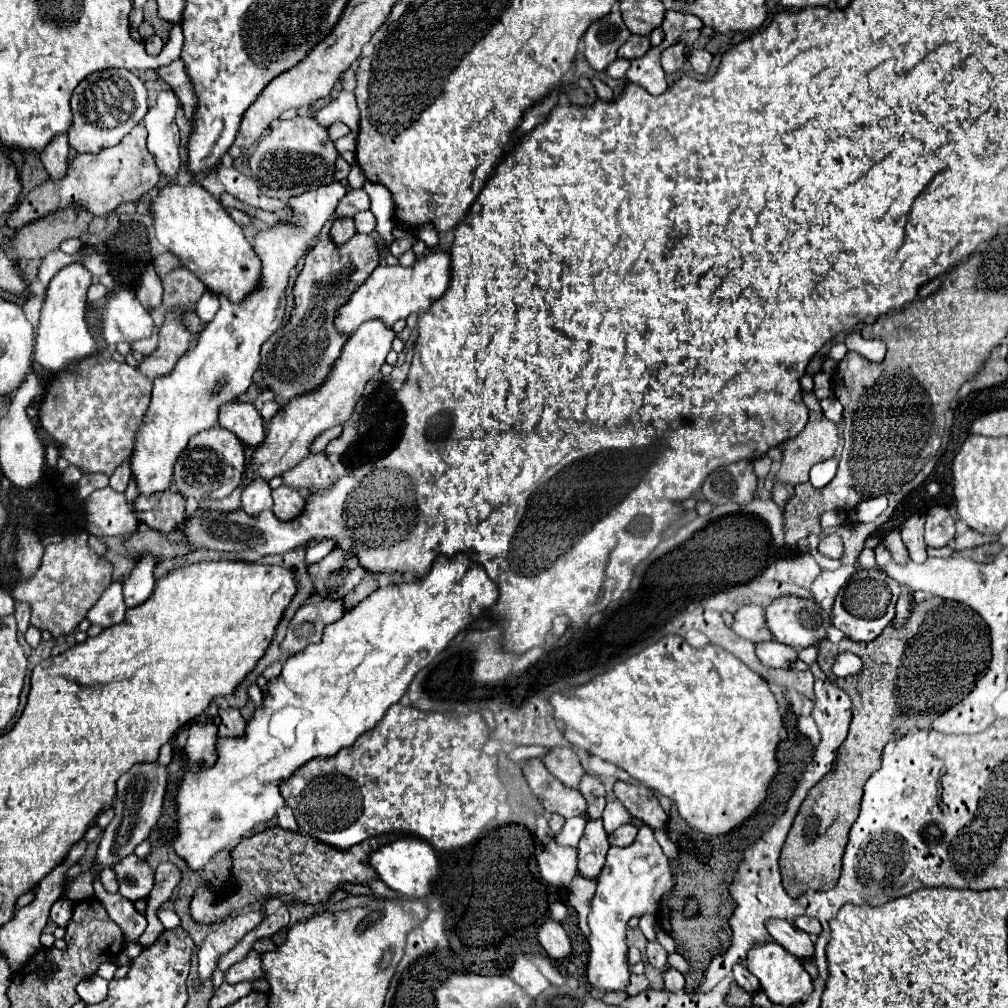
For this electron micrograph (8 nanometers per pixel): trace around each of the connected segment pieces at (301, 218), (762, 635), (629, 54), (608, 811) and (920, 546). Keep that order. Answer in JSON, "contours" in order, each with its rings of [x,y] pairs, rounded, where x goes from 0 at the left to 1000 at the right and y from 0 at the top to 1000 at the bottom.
{"contours":[[[[330,181],[326,185],[314,187],[313,190],[309,188],[289,196],[285,204],[293,214],[287,220],[271,224],[267,230],[257,230],[251,238],[251,246],[261,260],[257,290],[245,294],[245,298],[239,302],[231,302],[229,298],[223,298],[223,294],[217,294],[219,306],[199,329],[195,343],[178,355],[172,369],[154,377],[150,401],[140,419],[140,425],[134,431],[132,452],[128,456],[130,472],[134,474],[138,490],[152,492],[156,488],[166,488],[170,484],[176,452],[182,448],[188,435],[199,427],[211,425],[217,415],[217,405],[235,397],[247,385],[249,373],[257,365],[259,341],[279,325],[287,270],[303,252],[305,244],[314,240],[316,228],[342,192],[344,187]]],[[[743,599],[737,601],[733,607],[729,607],[729,617],[725,621],[733,631],[745,635],[745,637],[761,637],[767,635],[767,629],[759,615],[759,603]]],[[[626,34],[624,40],[614,48],[614,56],[616,56],[616,58],[622,58],[622,60],[636,58],[644,48],[646,48],[646,42],[644,42],[642,36]]],[[[604,794],[602,796],[602,802],[600,802],[600,806],[598,806],[596,812],[598,812],[598,819],[600,819],[600,825],[602,827],[606,827],[616,817],[626,815],[624,806],[620,806],[620,800],[614,794]]],[[[904,512],[894,524],[896,538],[898,538],[898,542],[902,546],[902,554],[906,558],[920,556],[920,540],[916,536],[916,520],[918,520],[916,512]]]]}

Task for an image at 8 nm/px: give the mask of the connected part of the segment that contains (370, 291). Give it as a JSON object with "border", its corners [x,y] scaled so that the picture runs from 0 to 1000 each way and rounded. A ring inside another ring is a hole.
{"border":[[[432,248],[428,252],[422,252],[414,256],[408,264],[384,264],[376,262],[368,274],[350,290],[348,298],[338,304],[332,315],[334,327],[348,331],[356,325],[362,317],[376,315],[382,321],[390,323],[394,317],[402,317],[406,312],[418,312],[422,310],[434,296],[439,294],[439,290],[445,284],[445,272],[447,272],[447,252],[445,248]]]}

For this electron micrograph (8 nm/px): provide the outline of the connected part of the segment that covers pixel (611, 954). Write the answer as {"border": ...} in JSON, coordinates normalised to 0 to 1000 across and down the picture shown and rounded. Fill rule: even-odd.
{"border":[[[636,819],[628,837],[620,841],[606,839],[602,845],[602,855],[592,871],[592,883],[584,907],[584,956],[582,972],[588,980],[610,984],[624,978],[624,954],[620,921],[628,909],[650,907],[656,891],[668,883],[668,865],[662,849],[648,829],[646,819]]]}

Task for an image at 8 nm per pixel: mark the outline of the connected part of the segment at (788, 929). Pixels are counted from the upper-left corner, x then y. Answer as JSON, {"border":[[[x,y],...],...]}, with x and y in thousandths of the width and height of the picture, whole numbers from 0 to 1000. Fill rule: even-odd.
{"border":[[[763,913],[761,923],[765,931],[775,937],[783,946],[787,946],[793,952],[807,952],[809,937],[803,931],[803,927],[795,925],[789,917],[779,913]]]}

